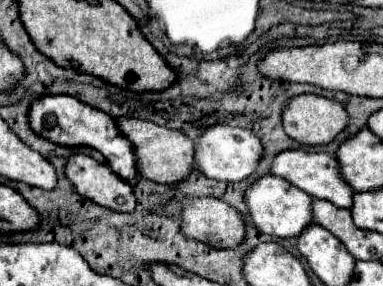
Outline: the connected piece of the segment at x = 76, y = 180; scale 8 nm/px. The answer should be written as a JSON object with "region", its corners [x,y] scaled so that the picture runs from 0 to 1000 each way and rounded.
{"region":[[[196,535],[170,570],[170,619],[191,640],[201,675],[264,724],[342,745],[352,731],[352,682],[311,612],[243,549]]]}

